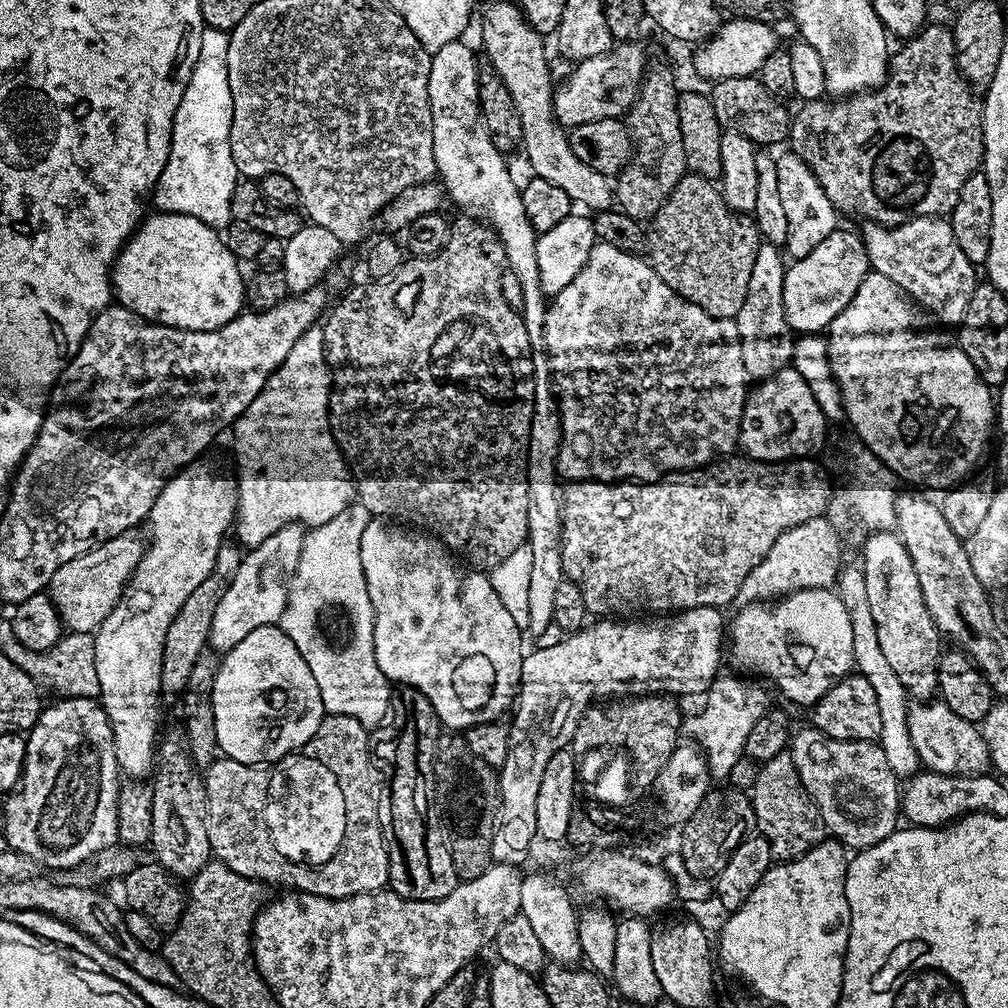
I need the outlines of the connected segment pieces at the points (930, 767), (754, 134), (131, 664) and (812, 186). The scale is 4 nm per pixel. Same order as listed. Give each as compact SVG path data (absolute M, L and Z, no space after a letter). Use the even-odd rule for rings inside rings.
M943 702L913 703L908 710L908 725L914 750L927 771L951 776L978 776L989 771L992 759L983 731L966 722L966 718L958 718L958 714Z
M739 76L715 81L711 85L710 95L714 114L718 114L718 122L723 131L736 131L752 140L756 146L762 144L784 144L788 139L788 131L792 125L792 116L783 99L777 98L762 86L756 76Z
M193 462L183 467L164 483L164 489L158 494L146 519L146 527L152 531L152 541L147 541L144 556L128 580L120 601L94 633L94 666L100 687L98 699L112 727L118 766L128 778L147 777L154 768L154 755L158 750L156 731L160 728L162 646L166 642L166 630L170 630L174 614L182 610L182 602L186 602L190 593L206 579L206 574L214 570L218 550L226 543L227 536L224 535L233 531L236 522L237 481L233 477L231 480L228 476L219 476L204 463Z
M785 151L785 156L782 154L776 156L776 169L778 170L778 195L781 196L782 206L786 209L788 227L786 252L789 252L787 252L789 257L799 258L810 254L810 250L814 250L818 242L825 240L831 232L837 231L838 210L832 205L830 198L826 198L810 166L806 166L806 162L802 162L802 158L795 156L792 151Z

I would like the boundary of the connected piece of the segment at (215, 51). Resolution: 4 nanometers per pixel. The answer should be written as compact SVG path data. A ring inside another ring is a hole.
M205 27L198 62L194 62L190 82L172 119L168 161L150 197L161 212L193 216L217 230L227 229L233 223L230 198L238 182L234 154L230 154L232 95L226 70L228 38L227 32Z

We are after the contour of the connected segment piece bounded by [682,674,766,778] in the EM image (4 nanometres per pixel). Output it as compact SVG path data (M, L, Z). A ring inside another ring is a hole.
M717 675L711 688L703 697L704 709L697 716L683 721L682 728L688 732L693 741L704 754L705 761L713 777L726 778L734 767L734 762L744 755L744 743L750 734L750 729L758 718L762 718L766 711L764 696L752 684L739 680L736 676Z

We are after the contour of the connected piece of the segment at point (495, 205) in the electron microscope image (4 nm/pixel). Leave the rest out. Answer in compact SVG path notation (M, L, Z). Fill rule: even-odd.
M460 40L450 42L432 53L428 93L434 122L436 176L447 199L449 196L458 207L465 208L468 211L465 213L479 214L499 236L507 267L518 274L518 280L522 282L522 315L530 334L530 342L533 349L540 350L544 346L546 297L540 289L538 278L538 233L532 229L526 218L520 188L512 181L512 172L504 161L507 160L505 153L494 146L484 120L480 117L480 73L481 69L476 68L475 54Z

